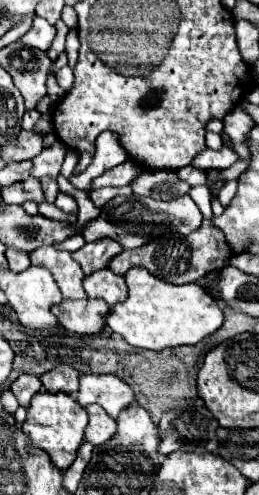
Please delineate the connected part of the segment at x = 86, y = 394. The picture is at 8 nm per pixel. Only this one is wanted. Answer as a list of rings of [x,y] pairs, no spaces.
[[[86,374],[80,376],[80,390],[76,400],[84,408],[88,404],[100,404],[108,416],[116,418],[122,408],[134,402],[134,392],[114,374]]]

